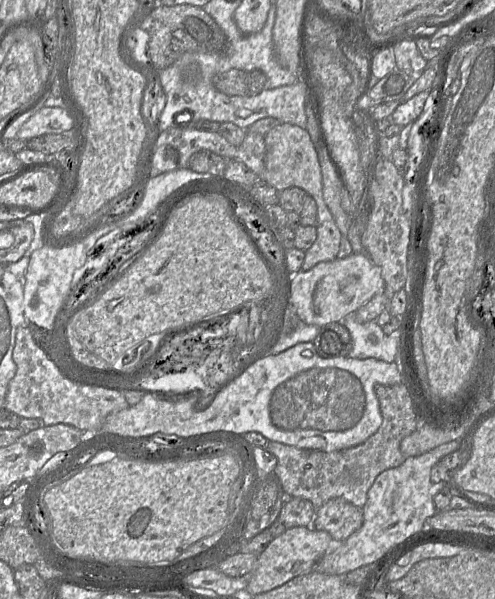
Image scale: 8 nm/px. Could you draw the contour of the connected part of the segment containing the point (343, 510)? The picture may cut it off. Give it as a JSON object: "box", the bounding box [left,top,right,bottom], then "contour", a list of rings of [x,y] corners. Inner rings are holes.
{"box":[312,498,363,542],"contour":[[[332,498],[315,511],[312,527],[327,531],[335,542],[342,542],[363,524],[362,508],[344,498]]]}

